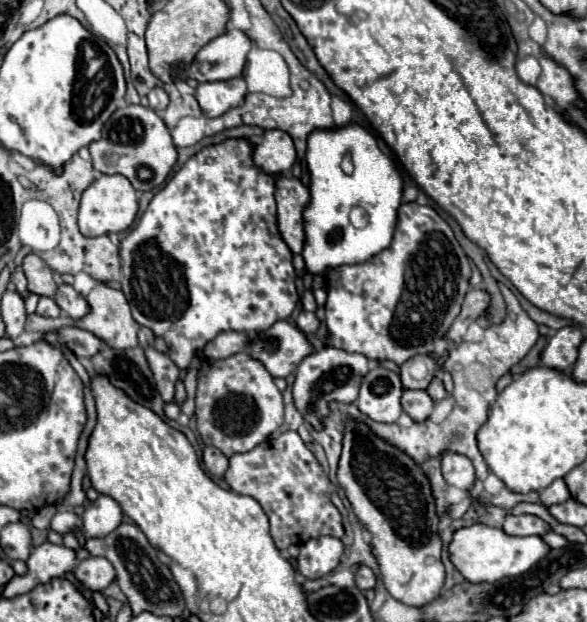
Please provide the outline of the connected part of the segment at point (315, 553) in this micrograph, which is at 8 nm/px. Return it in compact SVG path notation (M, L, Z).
M332 536L312 538L300 548L298 572L312 580L322 578L340 564L342 552L344 552L344 546L338 538L332 538Z

